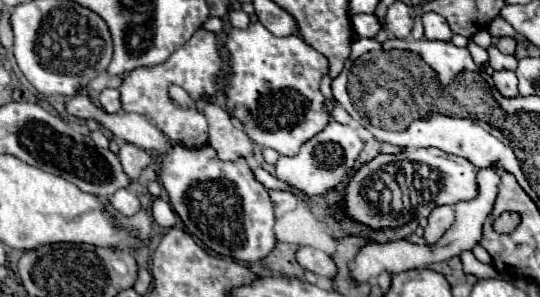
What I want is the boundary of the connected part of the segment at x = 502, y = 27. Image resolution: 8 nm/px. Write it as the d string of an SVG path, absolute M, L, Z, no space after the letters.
M495 16L489 24L487 24L487 32L493 36L493 38L501 38L501 36L513 36L517 38L519 34L513 30L511 24L507 24L501 16Z

